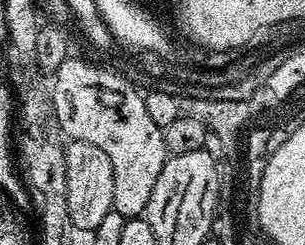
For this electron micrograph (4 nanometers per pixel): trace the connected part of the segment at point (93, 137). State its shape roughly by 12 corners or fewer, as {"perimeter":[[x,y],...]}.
{"perimeter":[[66,58],[52,117],[108,155],[125,218],[145,215],[167,160],[146,99],[114,68]]}

